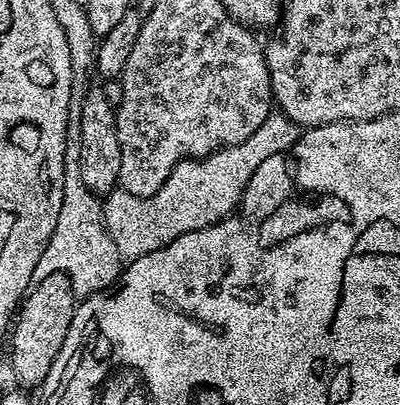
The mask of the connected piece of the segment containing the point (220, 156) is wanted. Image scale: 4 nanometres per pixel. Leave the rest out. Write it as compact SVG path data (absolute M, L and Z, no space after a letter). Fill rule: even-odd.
M271 111L268 119L244 139L244 143L236 143L232 147L218 149L207 157L187 159L174 168L172 175L151 197L137 197L121 187L113 193L105 194L102 201L102 218L106 224L108 235L112 235L112 243L116 243L116 251L122 256L123 262L129 263L140 259L140 255L148 255L152 251L160 251L168 243L180 239L180 235L188 235L188 231L200 231L204 227L214 225L229 217L239 205L242 204L242 196L252 179L256 175L256 167L264 163L264 159L272 159L272 155L285 153L298 142L300 129L295 122L290 121L281 111Z

